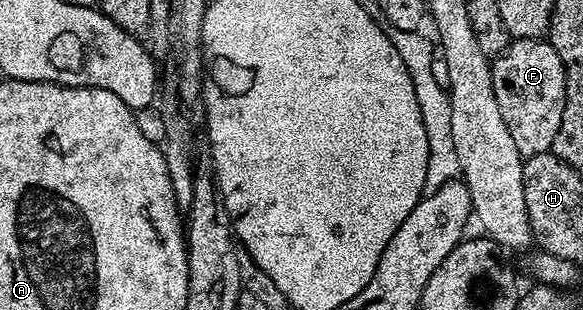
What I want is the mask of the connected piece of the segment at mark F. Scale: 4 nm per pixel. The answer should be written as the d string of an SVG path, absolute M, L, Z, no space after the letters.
M513 39L502 55L496 56L496 58L492 60L491 66L493 69L495 101L499 101L499 113L503 113L503 122L507 124L507 129L511 132L511 137L515 141L515 149L519 149L519 153L523 157L538 155L544 151L549 151L555 141L555 133L559 129L561 114L565 108L565 66L561 63L559 53L555 53L555 49L548 41L542 41L541 39Z

